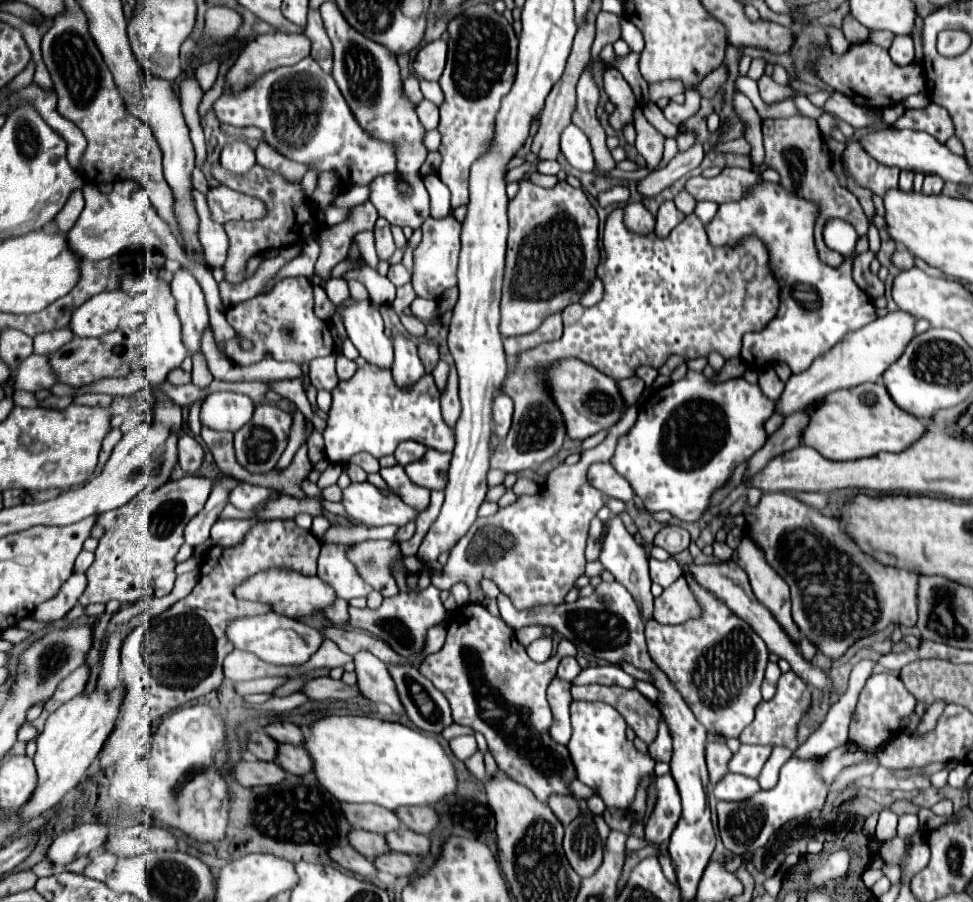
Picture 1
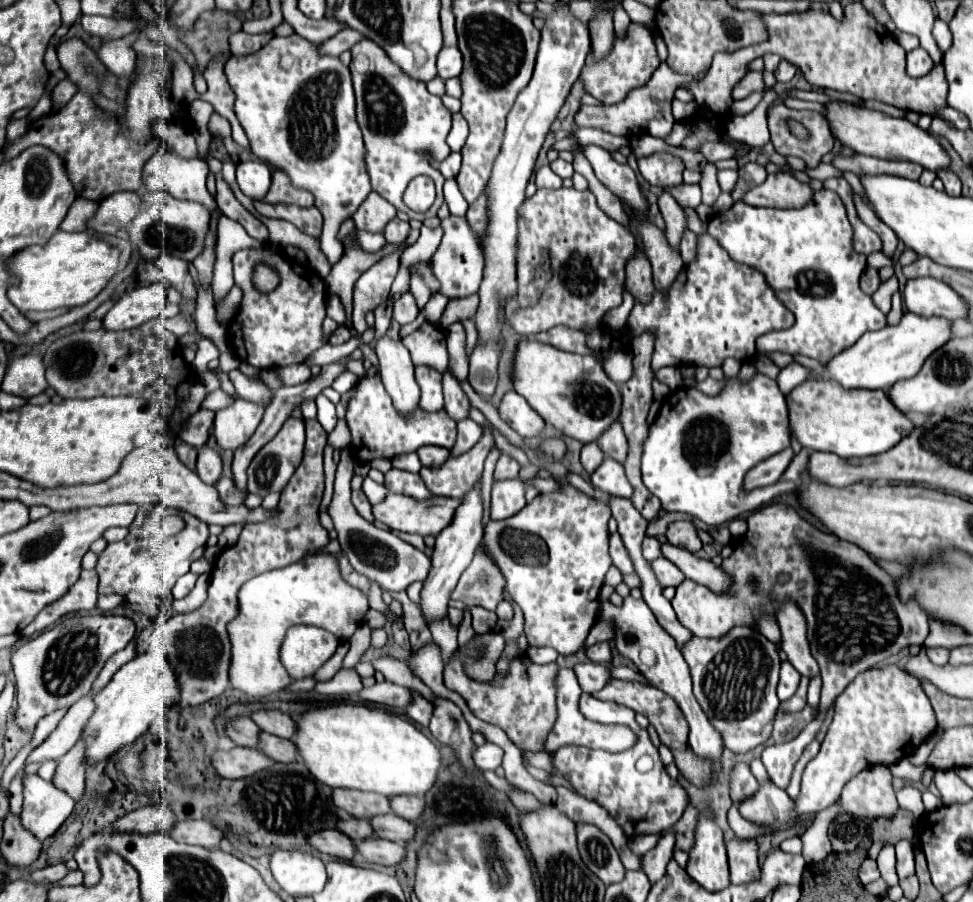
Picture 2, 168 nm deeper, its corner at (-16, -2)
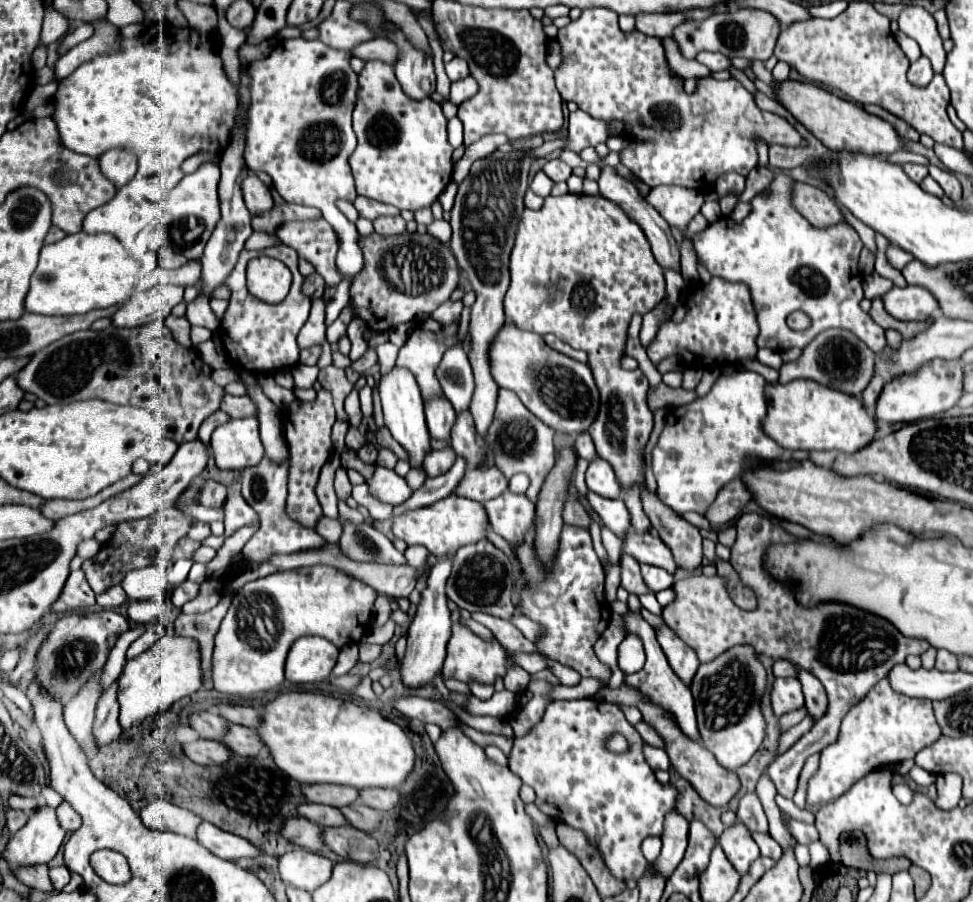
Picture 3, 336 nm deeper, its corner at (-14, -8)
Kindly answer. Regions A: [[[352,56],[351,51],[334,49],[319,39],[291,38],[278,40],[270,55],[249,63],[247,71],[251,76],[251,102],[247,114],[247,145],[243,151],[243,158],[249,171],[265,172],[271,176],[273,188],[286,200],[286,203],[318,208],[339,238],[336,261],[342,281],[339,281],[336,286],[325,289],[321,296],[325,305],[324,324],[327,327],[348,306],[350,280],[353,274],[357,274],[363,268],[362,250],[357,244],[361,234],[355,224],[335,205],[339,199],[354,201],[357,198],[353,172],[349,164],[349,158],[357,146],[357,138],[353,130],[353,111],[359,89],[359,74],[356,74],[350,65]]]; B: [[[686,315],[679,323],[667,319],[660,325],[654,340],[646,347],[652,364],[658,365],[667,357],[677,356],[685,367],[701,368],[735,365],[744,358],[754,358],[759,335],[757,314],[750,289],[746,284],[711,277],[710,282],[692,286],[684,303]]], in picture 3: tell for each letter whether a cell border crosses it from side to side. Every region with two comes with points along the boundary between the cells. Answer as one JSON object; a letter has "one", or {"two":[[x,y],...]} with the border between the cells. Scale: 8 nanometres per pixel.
{"A":"one","B":"one"}

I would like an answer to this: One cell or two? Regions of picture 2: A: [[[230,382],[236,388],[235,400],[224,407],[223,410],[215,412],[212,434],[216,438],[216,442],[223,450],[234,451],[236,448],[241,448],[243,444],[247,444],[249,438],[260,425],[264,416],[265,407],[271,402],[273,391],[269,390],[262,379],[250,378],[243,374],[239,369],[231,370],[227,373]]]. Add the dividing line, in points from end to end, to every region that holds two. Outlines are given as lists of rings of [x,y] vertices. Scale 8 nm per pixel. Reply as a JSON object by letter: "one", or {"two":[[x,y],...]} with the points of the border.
{"A":{"two":[[236,396],[253,400],[264,407]]}}

